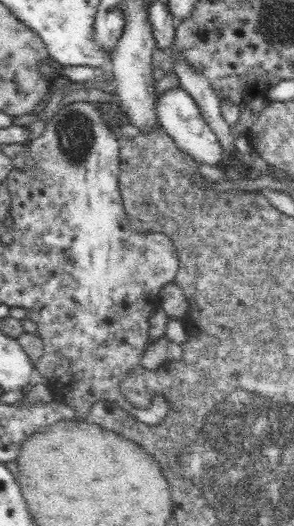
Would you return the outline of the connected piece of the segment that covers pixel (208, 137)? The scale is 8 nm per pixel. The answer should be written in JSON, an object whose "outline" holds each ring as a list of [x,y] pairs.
{"outline":[[[182,86],[169,89],[157,99],[156,118],[158,118],[158,122],[160,122],[164,132],[172,137],[174,144],[183,153],[194,159],[196,163],[210,165],[224,164],[223,148],[219,140],[201,115],[198,104],[187,91],[182,89]]]}

